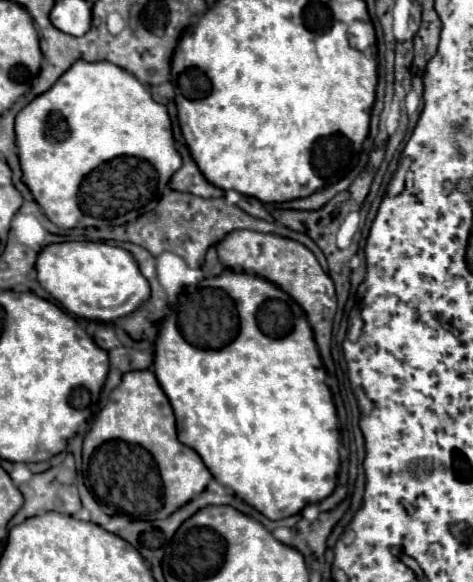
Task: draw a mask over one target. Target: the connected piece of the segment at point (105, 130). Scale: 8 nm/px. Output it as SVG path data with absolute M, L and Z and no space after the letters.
M80 60L80 64L72 64L68 68L68 72L64 72L64 76L60 76L60 80L48 92L44 92L44 96L34 98L26 108L20 110L20 114L16 116L16 146L18 146L18 156L20 156L26 186L30 188L30 192L34 194L34 200L42 206L42 210L50 218L50 222L54 222L60 228L90 228L90 226L102 228L108 224L110 226L122 226L122 224L134 222L144 212L150 212L156 208L156 204L158 204L162 192L166 190L172 174L182 164L182 158L180 158L178 150L174 148L172 124L170 124L170 116L166 112L166 106L154 102L144 84L140 84L130 72L126 72L124 68L120 68L112 62L88 64L88 62Z

